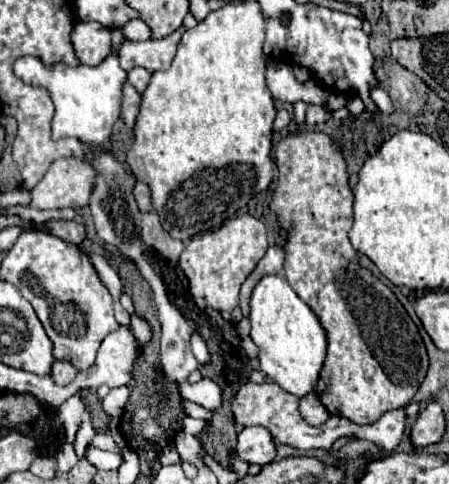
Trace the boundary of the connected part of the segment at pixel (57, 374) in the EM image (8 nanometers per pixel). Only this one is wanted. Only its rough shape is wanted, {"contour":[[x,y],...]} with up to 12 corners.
{"contour":[[53,362],[51,378],[57,386],[75,380],[77,370],[69,362]]}

